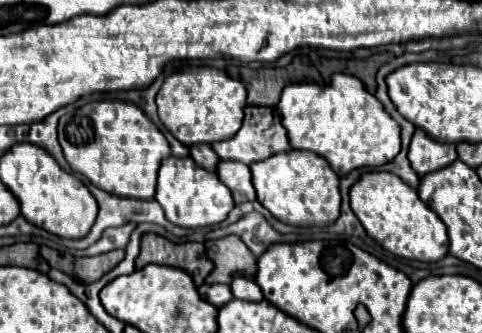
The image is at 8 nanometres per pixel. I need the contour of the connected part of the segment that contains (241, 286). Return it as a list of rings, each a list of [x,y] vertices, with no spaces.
[[[234,277],[230,283],[230,291],[236,299],[242,299],[242,301],[262,301],[264,299],[260,287],[254,281],[244,279],[244,277]]]

